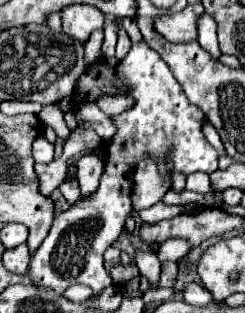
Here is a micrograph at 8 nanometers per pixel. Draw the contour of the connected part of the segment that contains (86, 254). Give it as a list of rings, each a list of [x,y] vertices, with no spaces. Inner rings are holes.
[[[145,40],[131,46],[115,72],[117,84],[125,86],[125,96],[131,96],[135,104],[111,118],[117,132],[111,140],[101,144],[105,166],[99,178],[99,188],[89,196],[81,196],[69,210],[55,216],[47,238],[29,264],[33,284],[53,288],[57,294],[73,284],[85,284],[95,292],[109,286],[103,254],[125,232],[125,216],[131,212],[133,174],[141,160],[153,158],[159,174],[169,184],[173,182],[173,172],[187,176],[193,172],[211,174],[217,170],[217,152],[203,134],[207,122],[203,110],[185,100],[185,92],[173,80],[171,70],[161,56],[145,44]],[[167,164],[173,168],[169,170]]]

